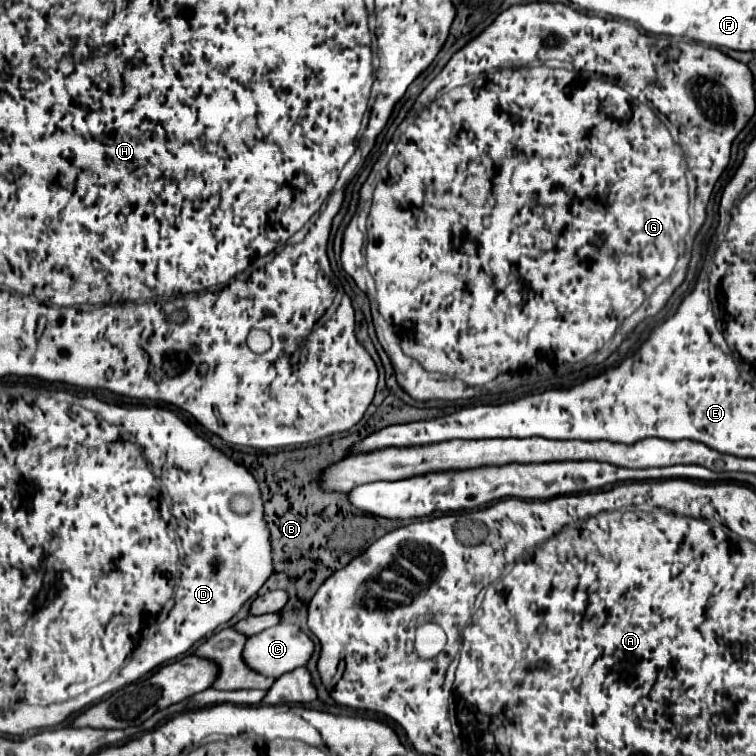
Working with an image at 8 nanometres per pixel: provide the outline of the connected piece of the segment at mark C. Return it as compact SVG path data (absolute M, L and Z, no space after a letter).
M277 624L273 628L259 632L257 636L249 636L243 648L245 664L249 664L251 670L269 678L277 678L297 666L305 666L311 654L313 654L313 642L309 640L309 636L301 628L289 624Z

